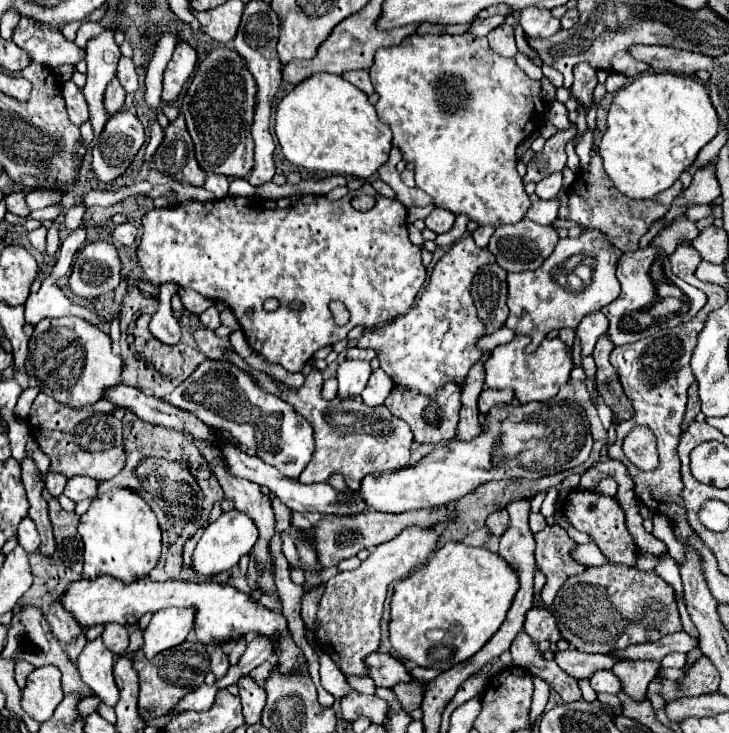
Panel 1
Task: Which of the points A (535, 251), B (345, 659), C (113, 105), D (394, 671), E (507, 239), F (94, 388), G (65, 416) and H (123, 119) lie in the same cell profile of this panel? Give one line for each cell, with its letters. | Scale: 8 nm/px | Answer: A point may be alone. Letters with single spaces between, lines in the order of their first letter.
A E
B
C
D
F
G
H

